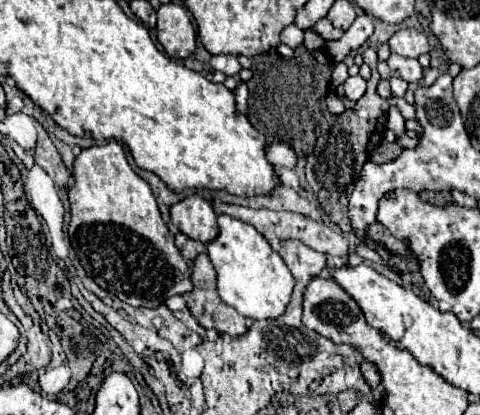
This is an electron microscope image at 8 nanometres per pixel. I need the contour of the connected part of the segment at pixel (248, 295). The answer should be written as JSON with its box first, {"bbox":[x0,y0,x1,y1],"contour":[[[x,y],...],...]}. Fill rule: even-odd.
{"bbox":[207,215,295,321],"contour":[[[219,215],[217,223],[219,235],[207,245],[207,255],[215,265],[217,291],[223,303],[253,321],[281,317],[295,287],[295,279],[281,255],[271,249],[269,241],[253,225],[229,215]]]}

